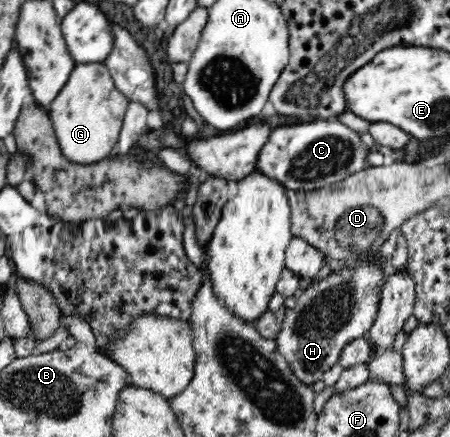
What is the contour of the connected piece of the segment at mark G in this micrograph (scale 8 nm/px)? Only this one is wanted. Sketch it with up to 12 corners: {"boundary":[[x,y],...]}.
{"boundary":[[77,63],[49,107],[64,159],[109,159],[129,104],[103,63]]}

